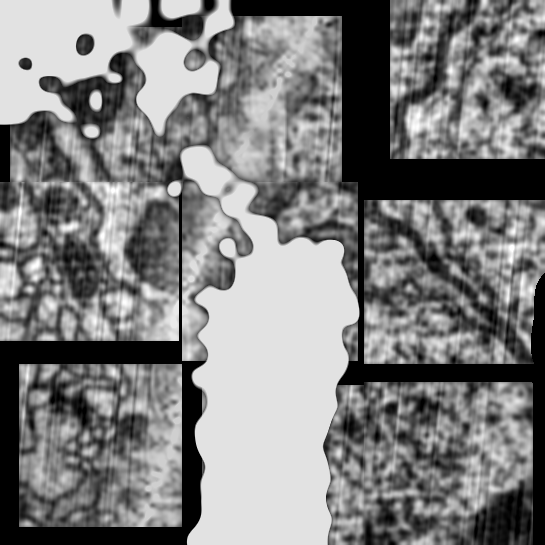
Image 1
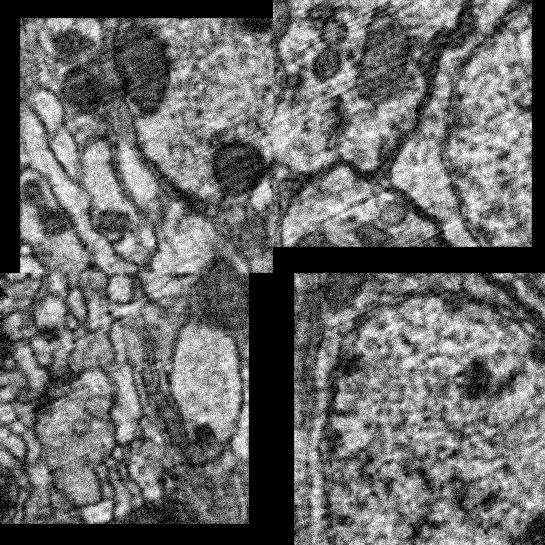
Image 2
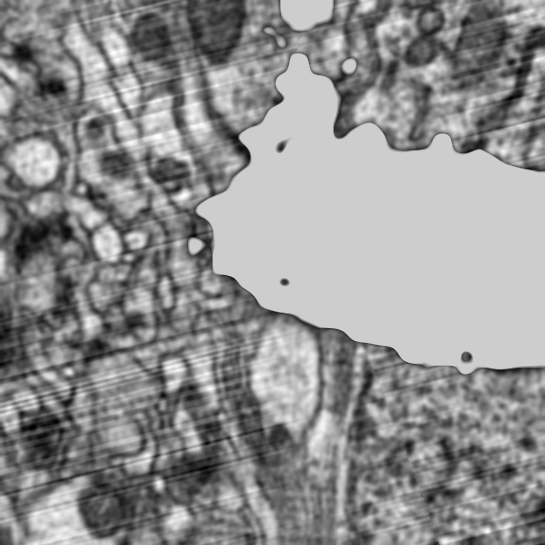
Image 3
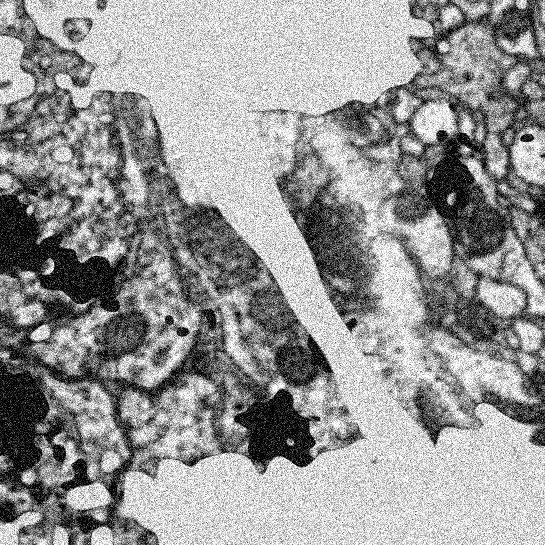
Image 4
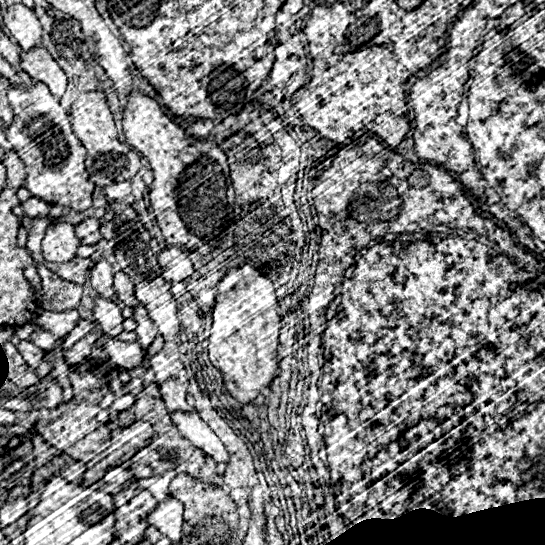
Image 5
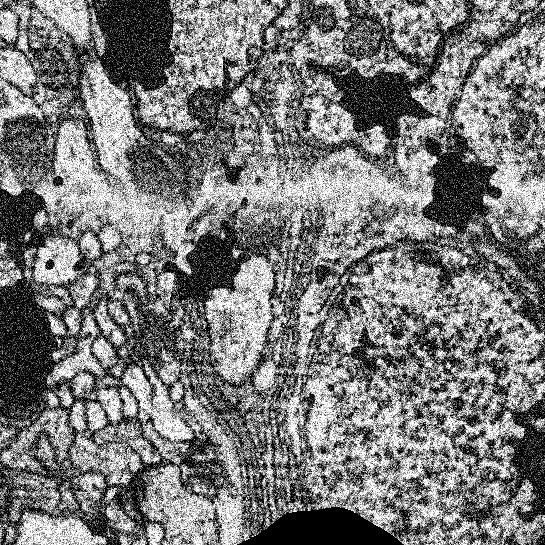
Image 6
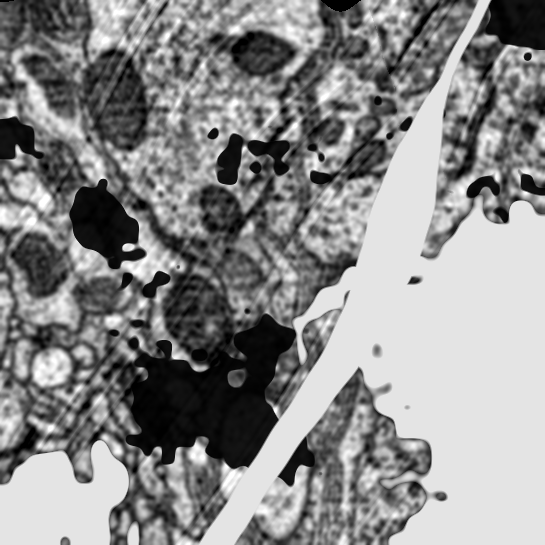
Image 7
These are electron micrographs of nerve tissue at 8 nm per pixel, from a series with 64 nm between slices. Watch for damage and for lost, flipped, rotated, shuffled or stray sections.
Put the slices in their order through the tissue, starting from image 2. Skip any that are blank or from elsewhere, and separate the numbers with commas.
2, 3, 1, 5, 7, 4, 6

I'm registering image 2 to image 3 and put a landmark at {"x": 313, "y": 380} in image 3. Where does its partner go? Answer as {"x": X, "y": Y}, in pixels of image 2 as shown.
{"x": 232, "y": 377}

